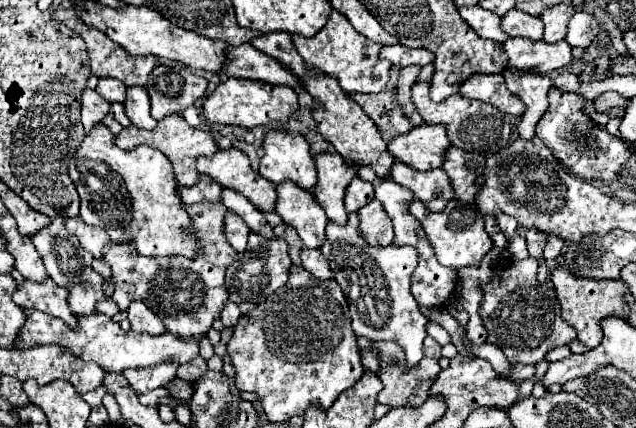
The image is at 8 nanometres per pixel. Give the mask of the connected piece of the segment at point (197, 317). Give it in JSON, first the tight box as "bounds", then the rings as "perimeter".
{"bounds":[103,204,237,338],"perimeter":[[[193,204],[187,212],[193,220],[193,232],[197,232],[203,244],[195,260],[183,256],[141,256],[131,246],[113,242],[103,250],[103,258],[111,266],[111,280],[115,282],[113,300],[119,308],[127,310],[133,300],[141,300],[161,318],[171,334],[181,338],[205,334],[213,326],[213,320],[221,316],[221,310],[229,300],[225,290],[225,270],[237,258],[237,252],[233,252],[233,246],[225,240],[223,220],[227,208],[223,204]]]}

